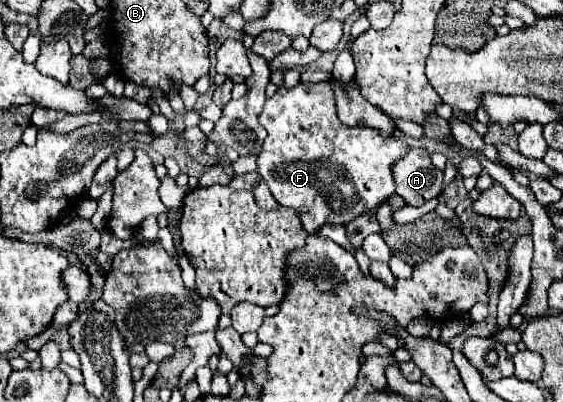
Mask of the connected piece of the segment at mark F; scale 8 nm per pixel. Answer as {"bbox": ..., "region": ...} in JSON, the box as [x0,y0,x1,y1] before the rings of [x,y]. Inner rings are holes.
{"bbox":[258,82,406,234],"region":[[[318,82],[298,84],[290,90],[280,88],[276,96],[266,100],[260,124],[266,128],[268,136],[262,144],[262,152],[258,154],[258,174],[280,206],[288,206],[298,212],[302,228],[306,228],[308,234],[316,234],[324,224],[346,226],[362,212],[380,206],[390,194],[394,194],[396,184],[390,166],[406,154],[406,142],[396,136],[384,138],[372,128],[352,128],[342,124],[336,116],[334,90],[330,84]]]}

